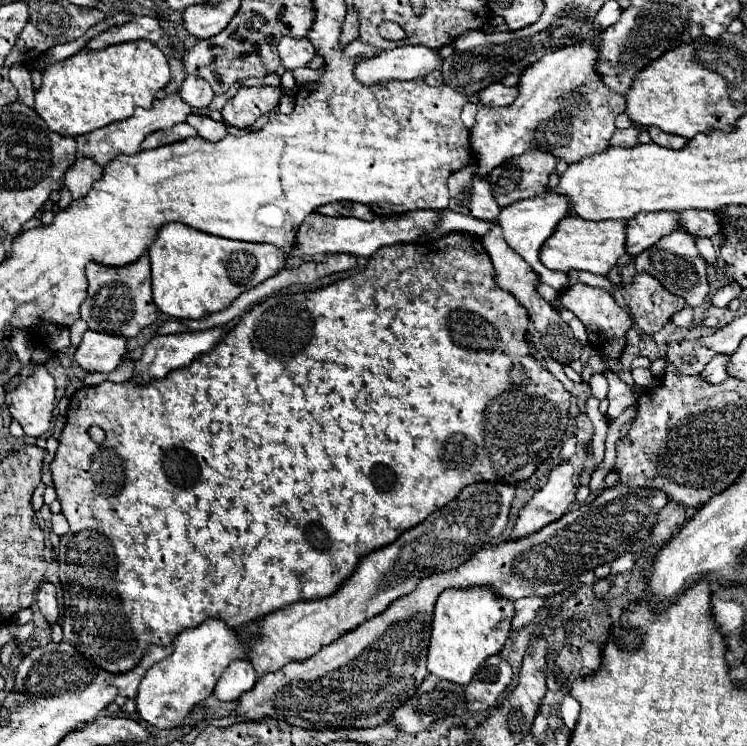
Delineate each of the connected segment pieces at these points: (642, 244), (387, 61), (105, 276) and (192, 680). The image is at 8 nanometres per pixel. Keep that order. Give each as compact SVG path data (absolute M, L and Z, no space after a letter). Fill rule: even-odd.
M658 211L658 213L640 213L632 217L626 223L626 253L632 257L628 265L624 265L622 275L634 277L634 259L640 255L644 249L652 247L656 241L660 241L664 235L676 231L678 225L678 215L674 211Z
M424 45L386 49L376 57L364 57L356 65L356 79L364 85L376 85L392 79L418 79L442 69L444 59L438 51Z
M142 255L136 263L130 263L126 267L104 267L98 263L88 263L86 277L88 277L88 297L80 305L80 315L92 331L136 337L140 329L156 321L158 309L152 301L150 261L146 259L146 255Z
M206 619L194 629L186 629L180 637L176 637L174 653L158 661L150 671L146 671L144 679L140 681L136 695L136 711L140 719L158 729L180 727L192 707L214 691L214 685L222 671L232 661L246 657L244 649L244 643L236 639L236 631L220 619Z

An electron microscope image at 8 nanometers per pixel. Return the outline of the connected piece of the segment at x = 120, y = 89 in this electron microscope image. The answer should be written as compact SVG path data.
M150 41L120 43L102 51L80 51L44 69L34 111L44 119L50 131L64 137L78 137L114 121L128 119L136 107L150 109L156 93L164 89L168 81L168 61Z

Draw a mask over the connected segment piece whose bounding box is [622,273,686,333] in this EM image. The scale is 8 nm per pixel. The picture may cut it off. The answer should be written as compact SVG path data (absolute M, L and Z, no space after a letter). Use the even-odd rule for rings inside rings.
M638 273L630 285L622 285L622 295L642 333L660 331L676 311L686 307L684 299L666 291L648 273Z

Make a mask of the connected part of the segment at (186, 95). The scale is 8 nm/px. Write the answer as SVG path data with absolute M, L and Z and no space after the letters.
M188 75L180 89L180 97L192 109L204 109L214 99L214 91L210 89L210 85L204 79L200 79L196 75Z

